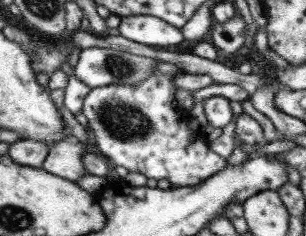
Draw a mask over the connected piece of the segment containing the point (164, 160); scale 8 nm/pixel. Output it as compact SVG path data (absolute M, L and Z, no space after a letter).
M158 72L134 85L91 88L81 110L96 137L96 148L112 165L143 174L147 179L168 180L172 187L197 186L221 172L227 166L227 159L209 147L203 129L190 126L190 112L174 96L174 76Z

